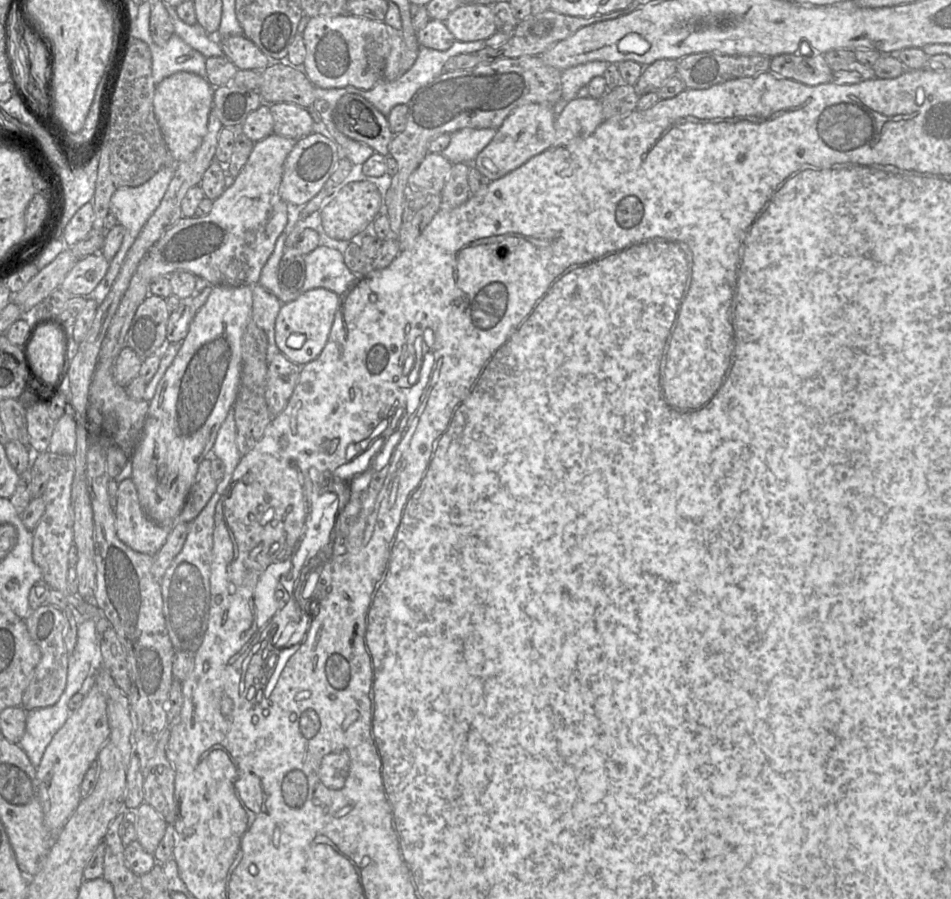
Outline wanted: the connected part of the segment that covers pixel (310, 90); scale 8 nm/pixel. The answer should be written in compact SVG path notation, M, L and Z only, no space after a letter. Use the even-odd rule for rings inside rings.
M288 61L272 63L261 72L262 84L258 92L263 103L293 103L308 108L315 100L315 86L302 71Z

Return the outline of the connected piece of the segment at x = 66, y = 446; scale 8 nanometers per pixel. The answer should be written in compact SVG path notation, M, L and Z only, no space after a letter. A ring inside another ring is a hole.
M67 402L62 417L55 422L48 452L63 456L74 456L76 448L76 421L74 408Z

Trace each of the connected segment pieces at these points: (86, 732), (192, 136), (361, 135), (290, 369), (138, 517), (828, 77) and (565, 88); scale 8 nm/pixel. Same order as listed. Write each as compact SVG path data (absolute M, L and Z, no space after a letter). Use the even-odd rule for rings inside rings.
M95 684L84 695L81 706L71 712L46 747L36 769L39 798L44 814L44 823L57 834L78 807L82 796L80 786L89 767L97 761L98 753L110 735L105 697Z
M185 71L176 72L156 85L153 99L154 114L175 163L188 160L201 145L207 133L213 93L214 87L206 78Z
M356 93L343 95L333 111L333 121L344 135L366 143L374 152L387 157L388 145L394 136L388 119L362 97Z
M278 352L268 364L265 400L272 416L287 406L301 375L301 367Z
M131 478L118 484L115 529L121 542L150 556L158 553L170 532L170 528L160 526L146 516Z
M810 46L813 51L812 56L800 56L796 54L781 54L771 58L769 71L777 76L794 80L808 86L816 86L829 83L832 80L832 69L828 65L823 54L817 52Z
M592 61L562 71L561 100L569 102L576 98L578 91L587 86L594 77L603 76L607 67L607 62Z

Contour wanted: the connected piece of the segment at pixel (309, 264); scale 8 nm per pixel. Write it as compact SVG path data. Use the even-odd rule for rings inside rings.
M318 246L304 256L305 281L301 293L324 288L343 295L358 278L344 263L343 253L325 246Z

